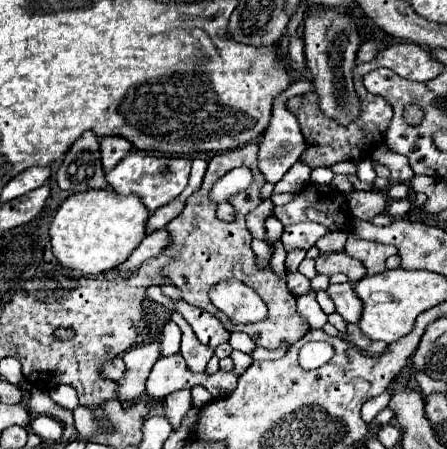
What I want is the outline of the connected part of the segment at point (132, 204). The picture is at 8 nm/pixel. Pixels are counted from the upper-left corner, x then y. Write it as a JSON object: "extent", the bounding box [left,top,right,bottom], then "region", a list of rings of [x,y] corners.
{"extent":[49,190,151,274],"region":[[[87,190],[69,196],[57,210],[49,236],[53,254],[63,268],[79,270],[83,274],[101,274],[123,264],[129,254],[147,236],[147,220],[151,212],[139,202],[135,194],[117,194],[113,190]]]}

